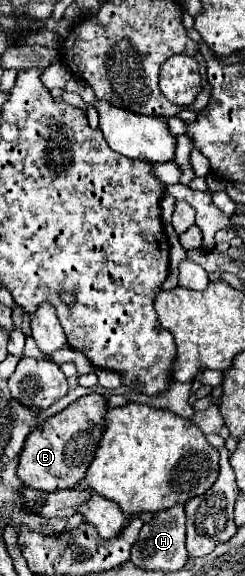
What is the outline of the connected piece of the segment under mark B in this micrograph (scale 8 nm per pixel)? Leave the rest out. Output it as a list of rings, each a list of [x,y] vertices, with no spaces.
[[[93,392],[75,400],[65,410],[47,418],[41,426],[37,426],[27,436],[23,452],[19,456],[17,476],[23,482],[23,486],[43,492],[77,486],[83,480],[99,446],[101,434],[105,430],[105,420],[103,420],[105,410],[107,410],[105,396]]]

